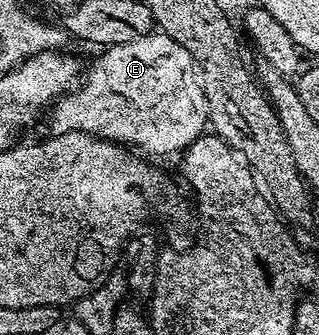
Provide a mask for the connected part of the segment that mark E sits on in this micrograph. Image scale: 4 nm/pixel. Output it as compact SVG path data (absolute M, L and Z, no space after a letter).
M153 31L141 39L133 39L133 43L108 45L100 53L103 54L88 69L86 66L78 84L50 106L52 134L91 133L144 154L152 153L147 154L152 158L163 157L166 153L182 154L198 137L204 136L209 125L205 91L195 61L181 43L169 39L169 35Z

